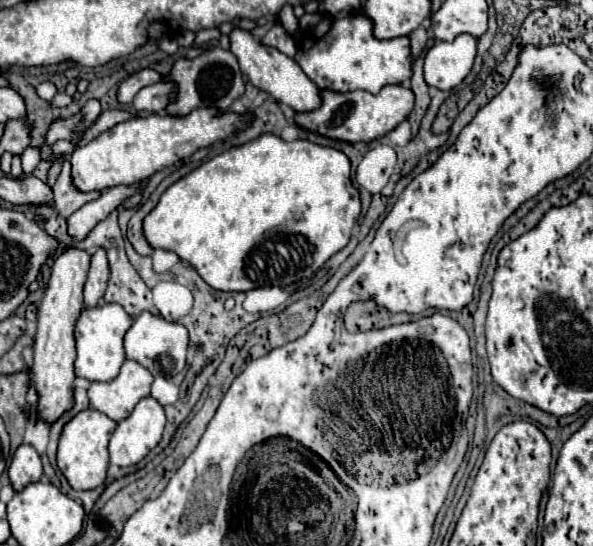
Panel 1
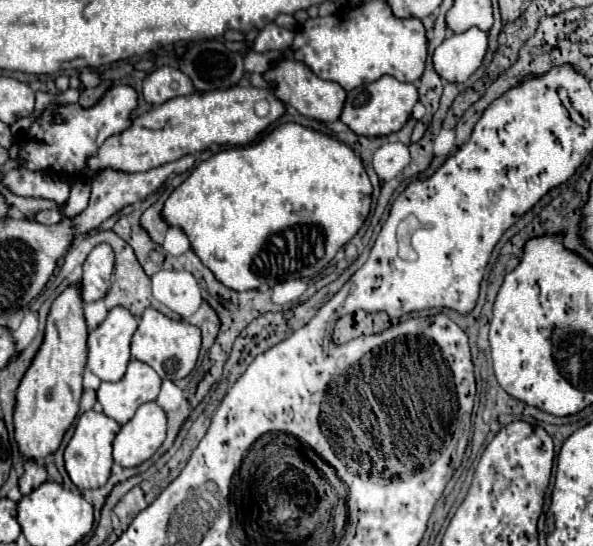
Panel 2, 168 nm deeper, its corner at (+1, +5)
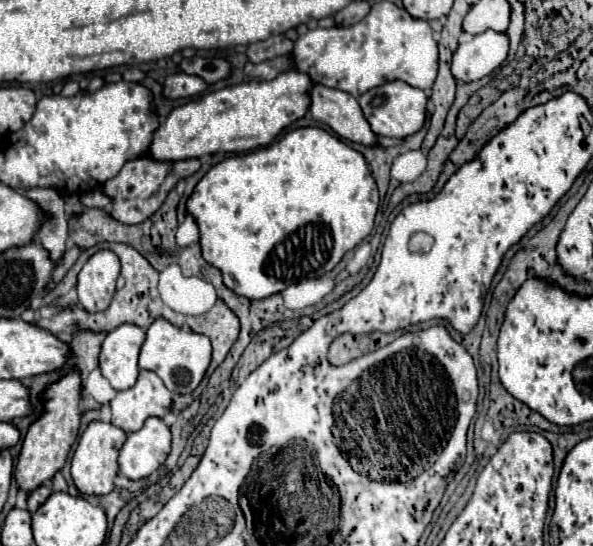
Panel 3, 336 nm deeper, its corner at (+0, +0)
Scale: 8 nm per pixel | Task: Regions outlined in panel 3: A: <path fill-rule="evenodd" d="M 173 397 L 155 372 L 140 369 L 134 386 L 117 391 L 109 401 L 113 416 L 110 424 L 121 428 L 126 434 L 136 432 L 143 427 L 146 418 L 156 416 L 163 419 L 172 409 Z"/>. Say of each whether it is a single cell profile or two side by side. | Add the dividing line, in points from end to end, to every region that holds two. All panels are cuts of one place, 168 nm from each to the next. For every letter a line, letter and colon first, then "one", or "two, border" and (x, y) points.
A: one

